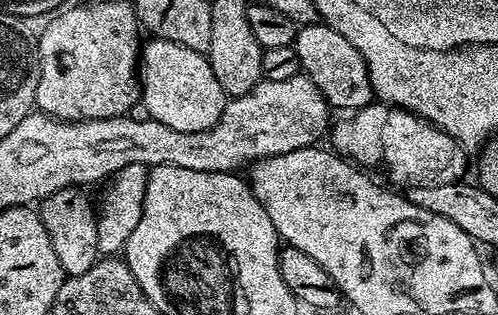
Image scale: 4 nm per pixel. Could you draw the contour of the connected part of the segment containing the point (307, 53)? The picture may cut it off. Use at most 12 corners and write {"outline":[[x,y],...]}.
{"outline":[[324,24],[302,26],[301,73],[334,111],[374,101],[367,64]]}

